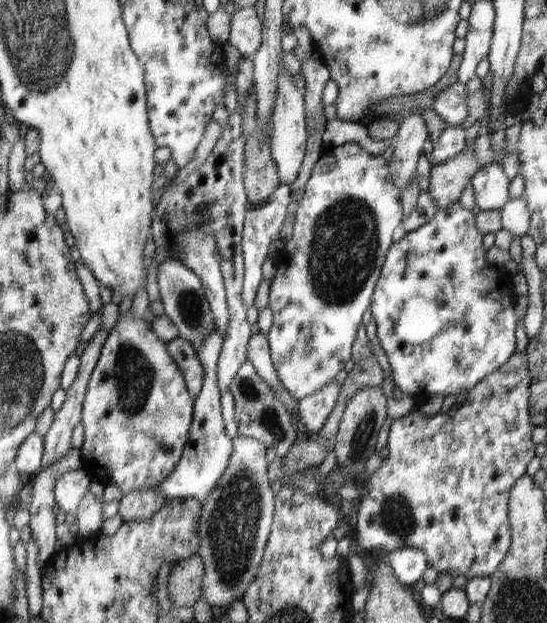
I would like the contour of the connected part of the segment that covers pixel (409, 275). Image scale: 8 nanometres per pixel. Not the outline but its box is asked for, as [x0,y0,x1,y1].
[371,202,517,408]

